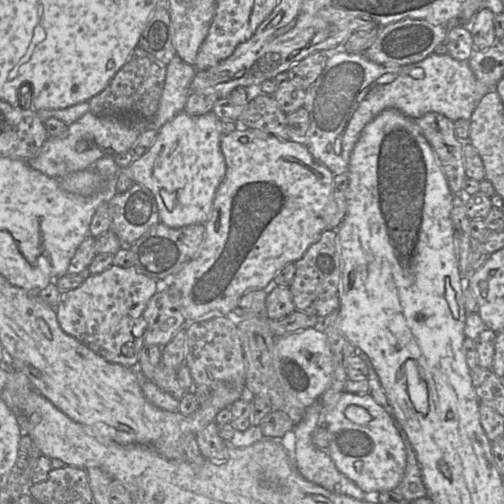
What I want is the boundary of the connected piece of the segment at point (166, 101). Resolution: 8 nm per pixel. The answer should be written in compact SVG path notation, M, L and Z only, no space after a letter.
M175 55L166 67L166 77L159 108L147 122L147 129L158 131L174 116L183 111L190 95L190 85L196 69Z

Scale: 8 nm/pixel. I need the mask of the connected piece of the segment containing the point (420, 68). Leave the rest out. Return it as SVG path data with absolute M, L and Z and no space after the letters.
M343 49L329 52L322 73L306 90L304 108L309 114L309 129L304 145L313 158L327 167L334 176L347 173L352 150L364 127L386 109L394 109L417 120L426 113L435 112L455 122L469 120L481 98L488 93L486 86L475 77L468 61L459 61L449 54L430 54L424 60L409 65L381 65L369 60L364 54L349 53Z

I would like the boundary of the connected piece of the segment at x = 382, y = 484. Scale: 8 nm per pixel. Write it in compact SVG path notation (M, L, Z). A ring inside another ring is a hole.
M344 390L333 408L325 413L324 423L330 433L328 454L336 468L347 478L352 480L368 496L373 496L382 491L394 490L399 485L403 478L407 461L405 444L393 418L369 393L354 394ZM349 406L358 406L366 409L371 416L369 423L366 425L359 425L350 421L345 416L345 411ZM356 461L361 461L363 463L361 471L355 470L354 463Z

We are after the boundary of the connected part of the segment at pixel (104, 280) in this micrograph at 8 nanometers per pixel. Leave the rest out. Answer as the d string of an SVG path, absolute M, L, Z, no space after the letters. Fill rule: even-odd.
M111 265L101 274L90 275L78 288L61 291L55 308L57 320L65 333L107 361L133 369L145 344L144 337L134 336L132 330L157 292L157 280L142 274L134 265L129 268Z

